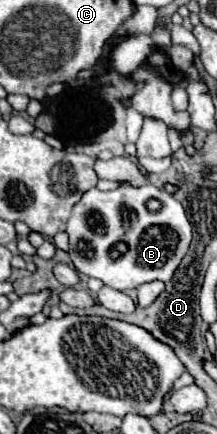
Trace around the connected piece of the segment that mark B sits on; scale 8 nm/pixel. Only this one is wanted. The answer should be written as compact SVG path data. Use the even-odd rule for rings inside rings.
M145 183L141 187L121 185L113 191L99 191L97 187L91 187L89 191L83 193L81 201L73 207L71 219L67 223L69 245L71 245L69 257L79 273L101 279L105 285L109 285L117 291L127 291L127 289L135 289L149 281L169 281L171 275L175 273L177 265L181 263L183 255L189 249L191 235L193 235L191 231L193 231L193 227L187 221L187 215L185 215L185 209L181 207L181 203L175 201L167 191L157 189L153 183ZM149 199L157 199L161 203L161 209L151 213L147 209ZM117 243L125 243L127 251L115 259Z

